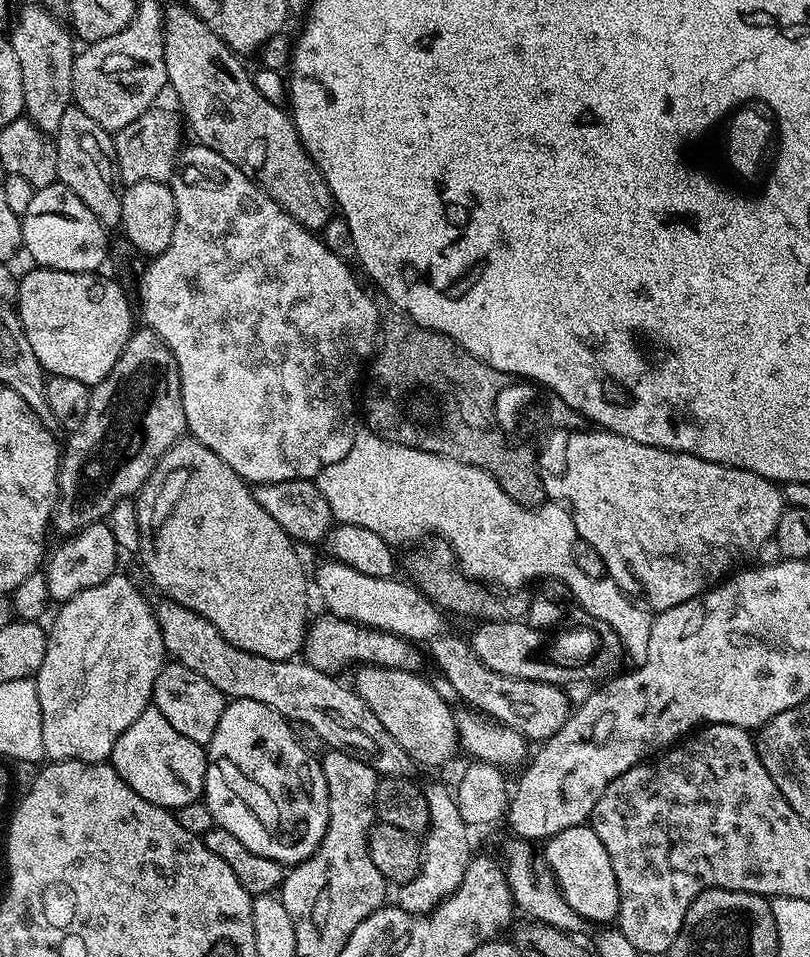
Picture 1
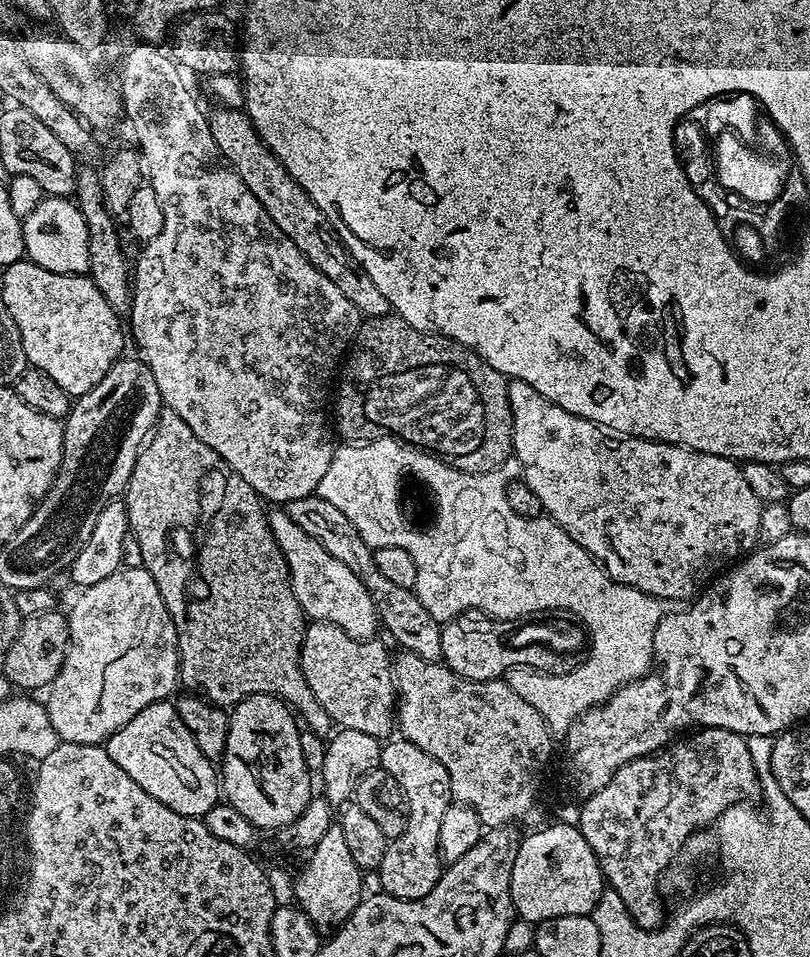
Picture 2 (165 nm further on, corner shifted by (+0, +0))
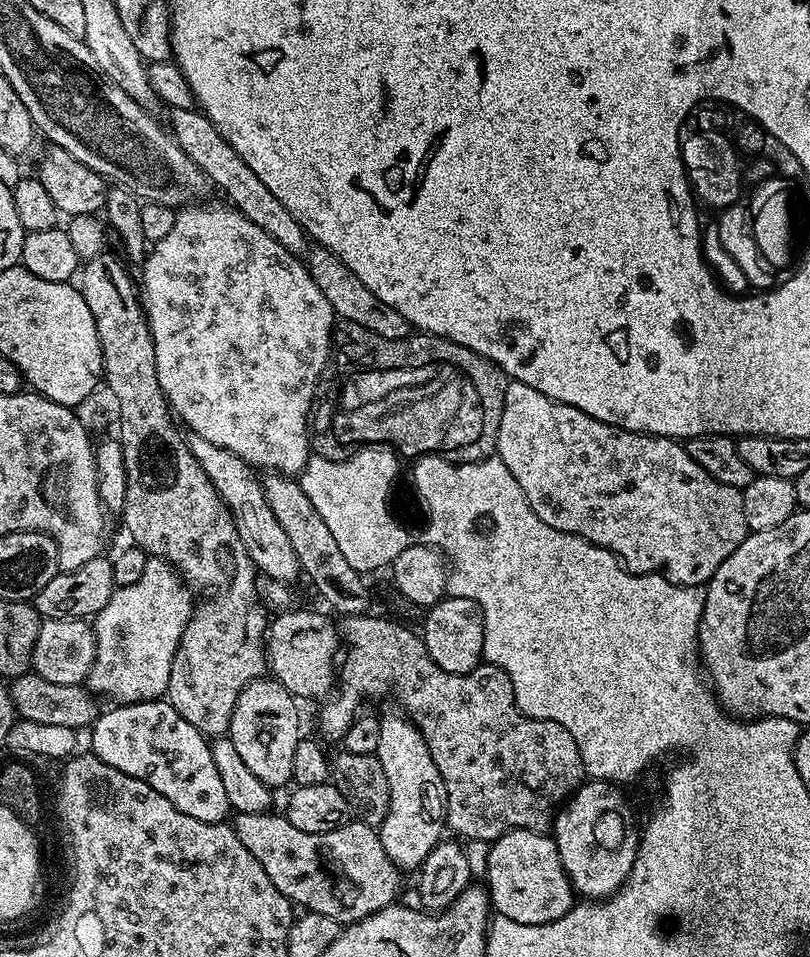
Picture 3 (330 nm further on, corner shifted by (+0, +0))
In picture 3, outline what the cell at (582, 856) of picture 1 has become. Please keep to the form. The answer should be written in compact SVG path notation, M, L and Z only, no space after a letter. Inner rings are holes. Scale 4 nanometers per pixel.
M515 828L491 841L490 845L486 887L495 915L514 918L514 922L545 924L569 912L574 903L574 889L551 835Z

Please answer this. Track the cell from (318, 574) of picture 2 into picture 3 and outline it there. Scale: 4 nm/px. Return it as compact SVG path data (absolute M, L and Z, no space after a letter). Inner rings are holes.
M189 435L186 443L188 449L194 454L194 458L198 458L198 466L206 470L206 478L210 478L214 490L228 507L228 513L232 515L232 522L238 530L238 538L242 538L257 569L263 575L265 572L270 576L268 578L271 581L285 586L291 585L291 580L301 579L302 571L299 560L295 556L294 547L291 546L290 539L282 530L282 525L279 524L278 519L274 518L270 506L267 505L261 479L252 465L238 458L238 454L222 446L214 446L214 442L206 442L206 438L201 436Z

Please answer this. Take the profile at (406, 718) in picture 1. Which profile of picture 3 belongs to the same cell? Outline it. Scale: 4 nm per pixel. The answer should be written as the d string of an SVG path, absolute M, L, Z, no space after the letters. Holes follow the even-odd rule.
M284 612L281 616L273 615L266 633L267 671L280 681L291 696L301 701L312 700L315 696L324 698L333 691L341 648L342 637L337 625L331 624L320 612Z

